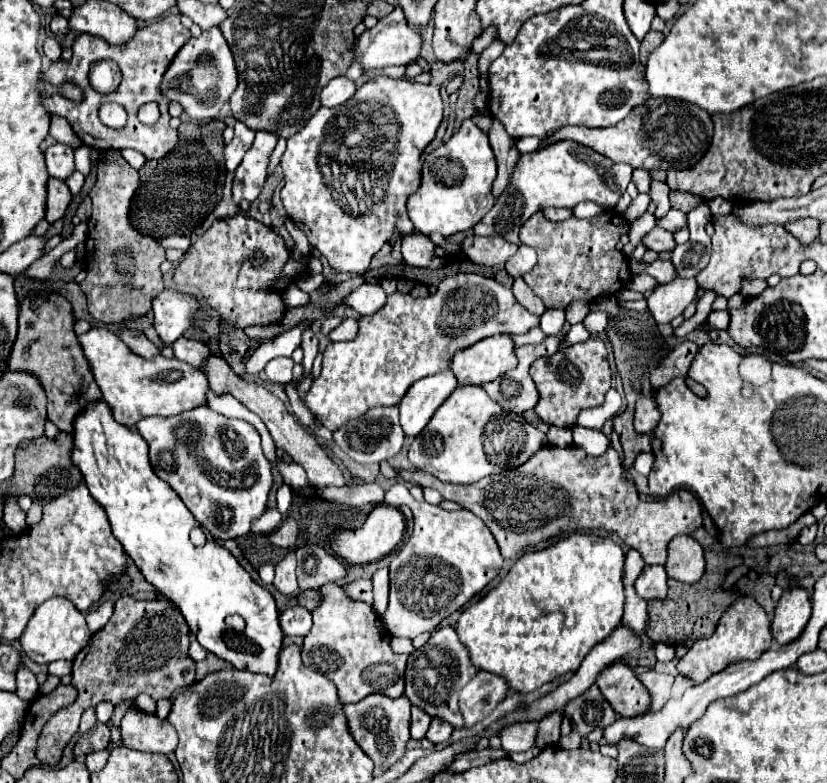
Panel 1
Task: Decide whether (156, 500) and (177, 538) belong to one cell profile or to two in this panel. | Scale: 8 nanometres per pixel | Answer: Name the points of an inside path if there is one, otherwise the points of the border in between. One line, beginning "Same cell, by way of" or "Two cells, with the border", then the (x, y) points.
Same cell, by way of (169, 520)

